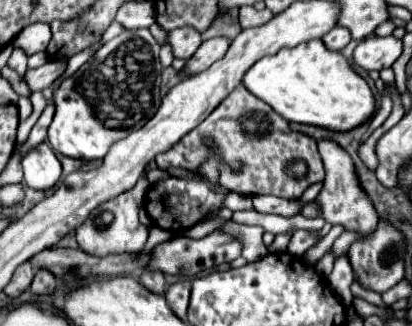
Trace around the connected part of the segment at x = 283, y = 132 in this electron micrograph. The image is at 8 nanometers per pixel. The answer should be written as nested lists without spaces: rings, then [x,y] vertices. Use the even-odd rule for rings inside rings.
[[[237,85],[215,109],[213,113],[187,133],[175,147],[167,153],[155,157],[159,169],[185,167],[197,171],[209,157],[217,157],[221,163],[219,183],[229,191],[249,195],[277,195],[287,199],[287,193],[303,193],[309,185],[323,179],[323,161],[317,151],[313,137],[289,129],[289,121],[277,115],[265,101],[257,99],[243,85]],[[211,141],[211,145],[209,145]],[[291,159],[307,161],[307,175],[303,179],[289,179],[285,175],[285,165]],[[231,163],[241,163],[241,169],[231,169]]]

